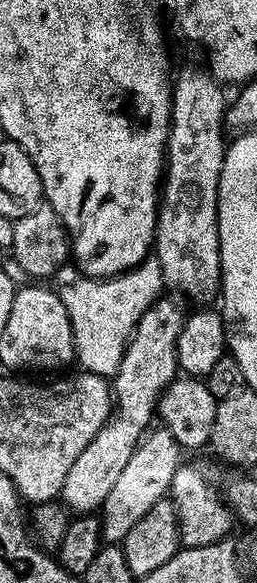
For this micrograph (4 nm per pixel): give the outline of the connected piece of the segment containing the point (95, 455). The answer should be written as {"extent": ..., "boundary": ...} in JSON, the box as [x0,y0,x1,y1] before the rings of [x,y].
{"extent":[61,295,185,515],"boundary":[[[167,295],[154,301],[145,315],[141,317],[135,333],[127,343],[127,351],[121,361],[121,367],[113,378],[113,412],[111,420],[105,422],[101,431],[93,435],[93,443],[85,447],[73,462],[69,475],[65,475],[65,483],[61,494],[62,504],[75,515],[91,515],[102,510],[109,491],[121,476],[125,463],[129,463],[129,455],[133,455],[136,445],[148,432],[151,417],[156,416],[159,398],[163,390],[175,380],[180,372],[177,359],[177,337],[185,320],[185,312]]]}

